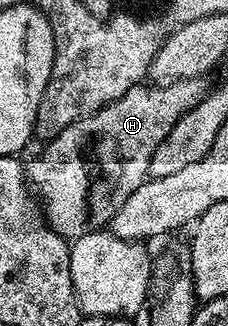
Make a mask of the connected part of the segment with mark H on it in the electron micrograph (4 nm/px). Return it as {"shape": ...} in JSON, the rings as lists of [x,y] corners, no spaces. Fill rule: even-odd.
{"shape":[[[200,77],[198,79],[178,79],[172,83],[151,85],[155,87],[147,87],[148,85],[128,87],[124,95],[112,98],[112,103],[105,104],[100,111],[95,111],[91,116],[88,114],[86,117],[73,121],[68,127],[61,129],[61,133],[57,133],[53,138],[46,140],[40,157],[32,163],[26,164],[25,170],[28,184],[33,188],[38,202],[41,204],[41,211],[45,216],[47,226],[53,228],[57,234],[62,235],[68,241],[80,239],[82,235],[88,235],[91,231],[106,228],[111,222],[113,213],[117,213],[117,209],[121,209],[121,205],[125,205],[125,201],[133,193],[133,189],[137,189],[141,184],[147,182],[151,170],[151,158],[153,153],[157,153],[157,145],[161,145],[161,141],[165,141],[165,137],[169,137],[169,133],[175,128],[177,121],[182,115],[189,113],[189,109],[196,107],[209,94],[209,83],[207,87],[207,82],[206,78]]]}

